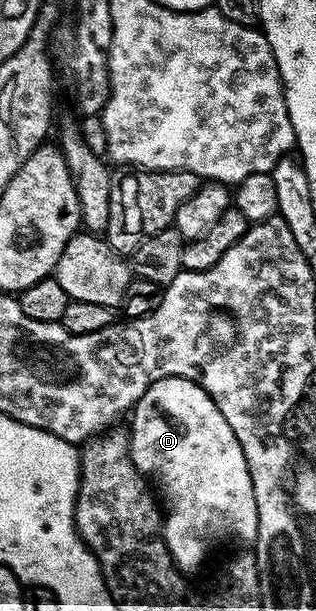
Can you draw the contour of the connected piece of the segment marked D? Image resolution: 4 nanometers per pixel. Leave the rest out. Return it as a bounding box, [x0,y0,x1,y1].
[130,377,259,575]

